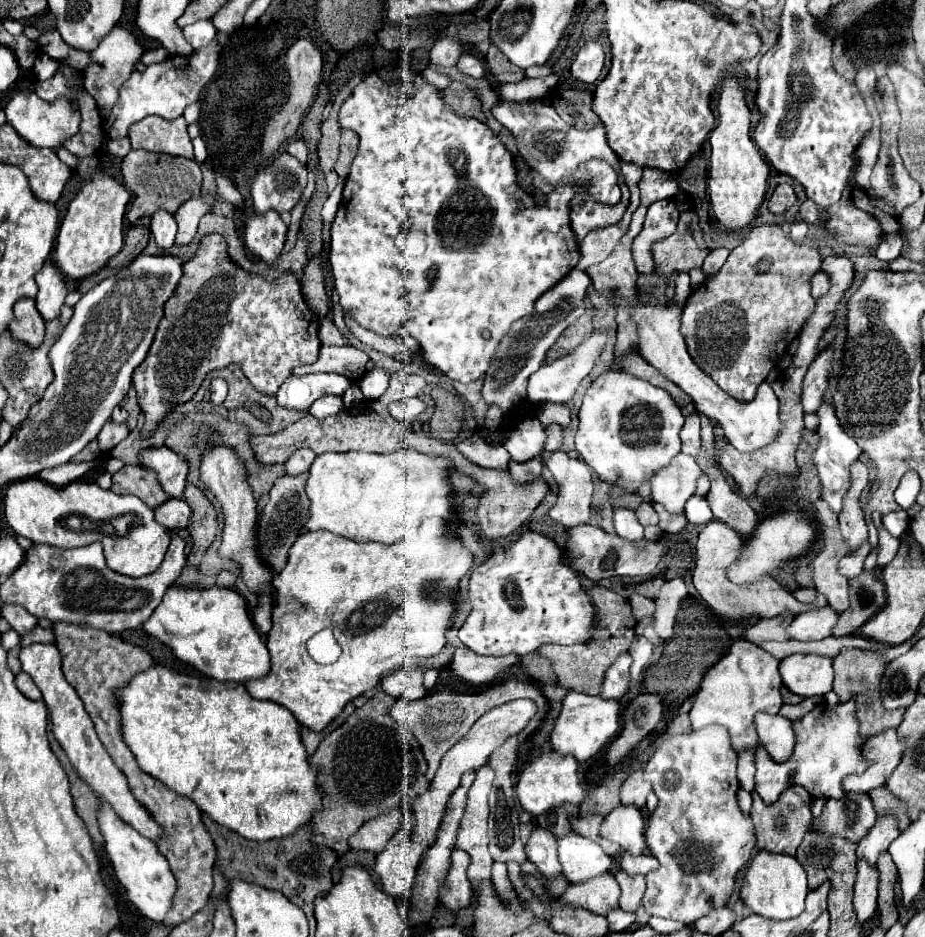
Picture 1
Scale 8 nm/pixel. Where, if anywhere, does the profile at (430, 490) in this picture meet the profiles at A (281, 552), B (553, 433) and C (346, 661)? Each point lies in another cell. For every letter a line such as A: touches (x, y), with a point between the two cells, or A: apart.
A: touches (308, 501)
B: apart
C: touches (350, 538)

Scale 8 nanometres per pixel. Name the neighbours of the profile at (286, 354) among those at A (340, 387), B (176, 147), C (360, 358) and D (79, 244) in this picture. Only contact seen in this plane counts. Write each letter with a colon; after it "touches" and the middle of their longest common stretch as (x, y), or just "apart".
A: touches (281, 384)
B: apart
C: touches (307, 363)
D: apart

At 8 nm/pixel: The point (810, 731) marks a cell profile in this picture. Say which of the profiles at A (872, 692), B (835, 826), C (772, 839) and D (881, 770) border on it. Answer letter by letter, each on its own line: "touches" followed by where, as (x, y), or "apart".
A: touches (855, 717)
B: touches (836, 798)
C: touches (781, 793)
D: touches (856, 773)

